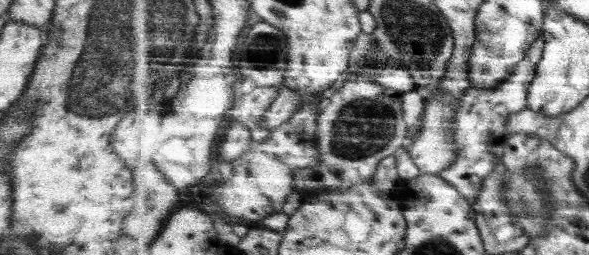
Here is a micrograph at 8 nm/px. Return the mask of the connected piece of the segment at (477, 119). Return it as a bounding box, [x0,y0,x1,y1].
[441,35,547,206]

